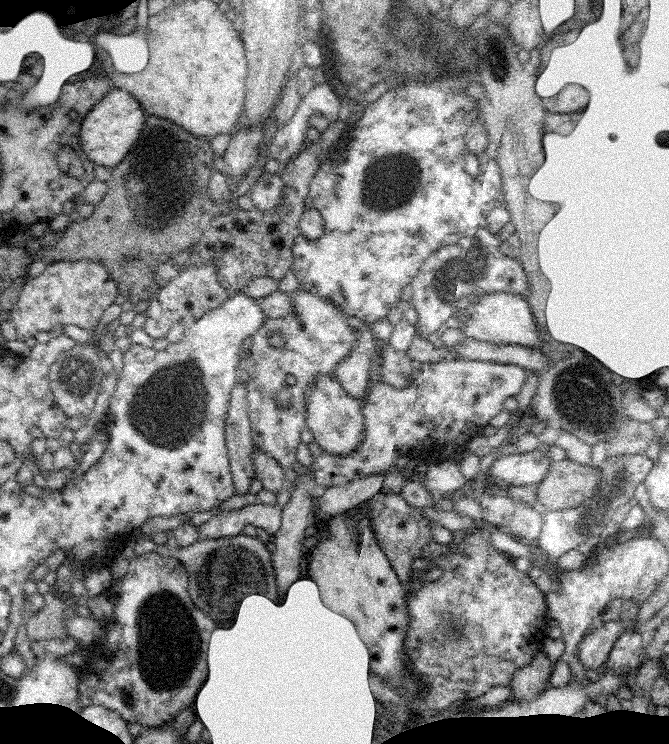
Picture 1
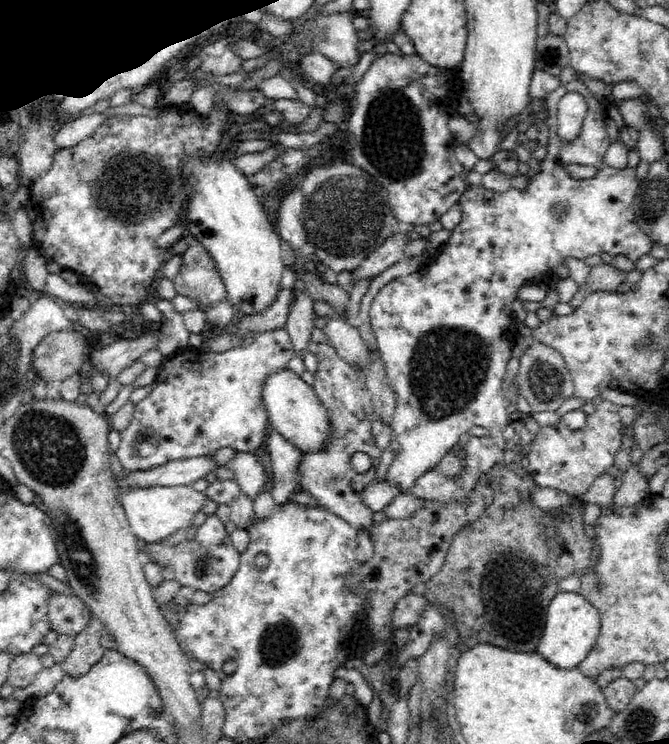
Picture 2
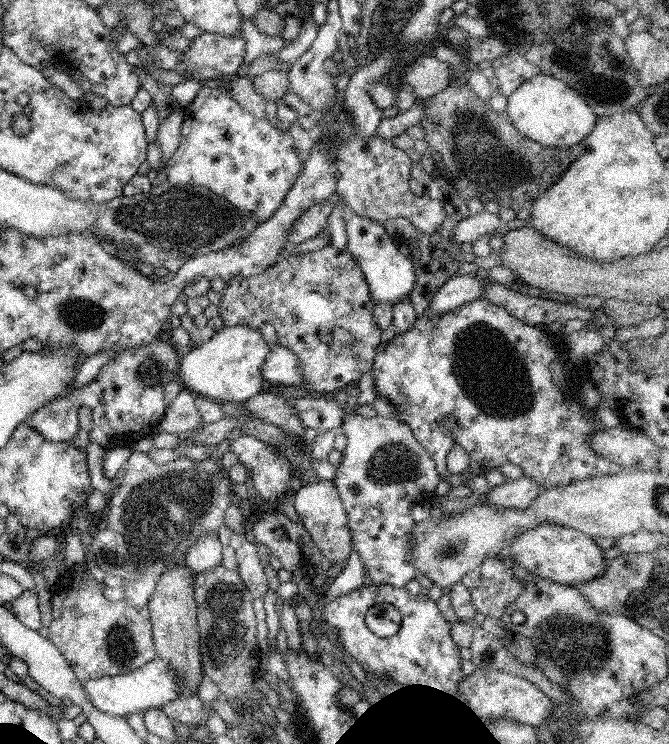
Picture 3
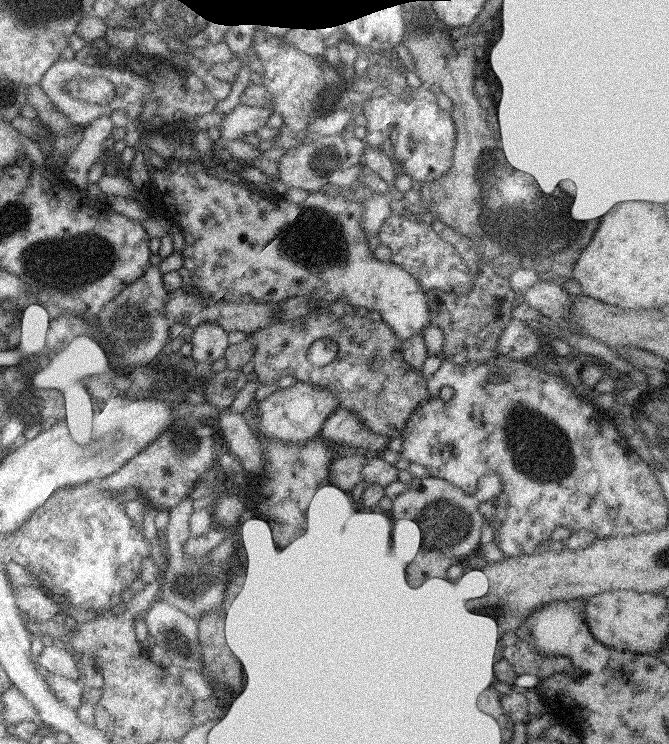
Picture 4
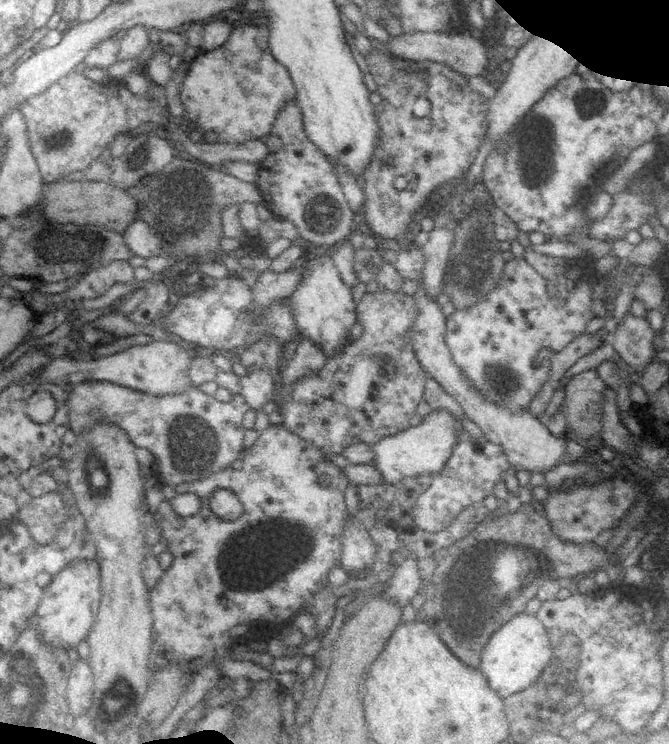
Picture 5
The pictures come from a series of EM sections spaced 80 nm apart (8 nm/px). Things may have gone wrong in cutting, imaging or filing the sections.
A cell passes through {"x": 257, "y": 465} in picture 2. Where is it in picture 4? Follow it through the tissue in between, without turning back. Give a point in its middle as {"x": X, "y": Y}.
{"x": 346, "y": 471}

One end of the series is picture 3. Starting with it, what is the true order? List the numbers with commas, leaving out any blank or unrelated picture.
3, 5, 4, 1, 2

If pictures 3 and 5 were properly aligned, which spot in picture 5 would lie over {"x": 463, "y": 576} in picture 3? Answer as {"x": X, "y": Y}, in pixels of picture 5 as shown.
{"x": 72, "y": 492}

